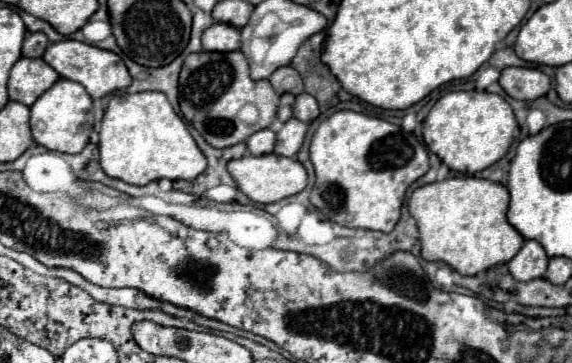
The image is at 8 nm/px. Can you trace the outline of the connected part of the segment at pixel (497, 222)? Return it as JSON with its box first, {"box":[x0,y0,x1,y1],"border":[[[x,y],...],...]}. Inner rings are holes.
{"box":[408,176,524,276],"border":[[[452,176],[442,182],[420,186],[408,200],[408,210],[416,218],[422,258],[440,260],[464,276],[474,276],[518,254],[524,236],[508,222],[508,188],[476,176]]]}

